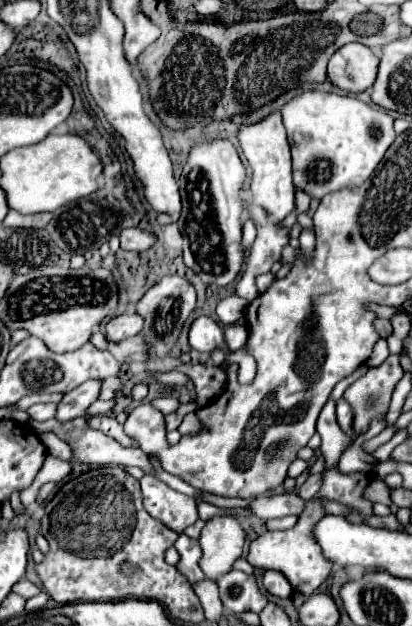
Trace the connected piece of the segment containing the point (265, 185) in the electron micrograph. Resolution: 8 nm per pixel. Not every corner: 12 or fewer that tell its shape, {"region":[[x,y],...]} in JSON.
{"region":[[280,113],[240,129],[250,167],[246,219],[256,241],[236,295],[258,297],[288,245],[290,145]]}

